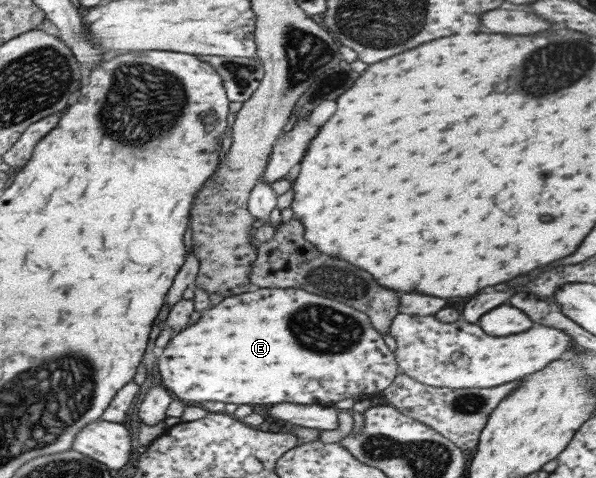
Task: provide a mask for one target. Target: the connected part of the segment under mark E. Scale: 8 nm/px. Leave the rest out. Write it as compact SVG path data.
M261 287L224 300L216 308L208 310L198 324L180 332L166 346L157 369L162 376L160 383L176 399L237 405L292 402L323 407L344 398L352 399L352 396L385 390L399 370L393 352L384 345L382 334L362 311L304 289Z

